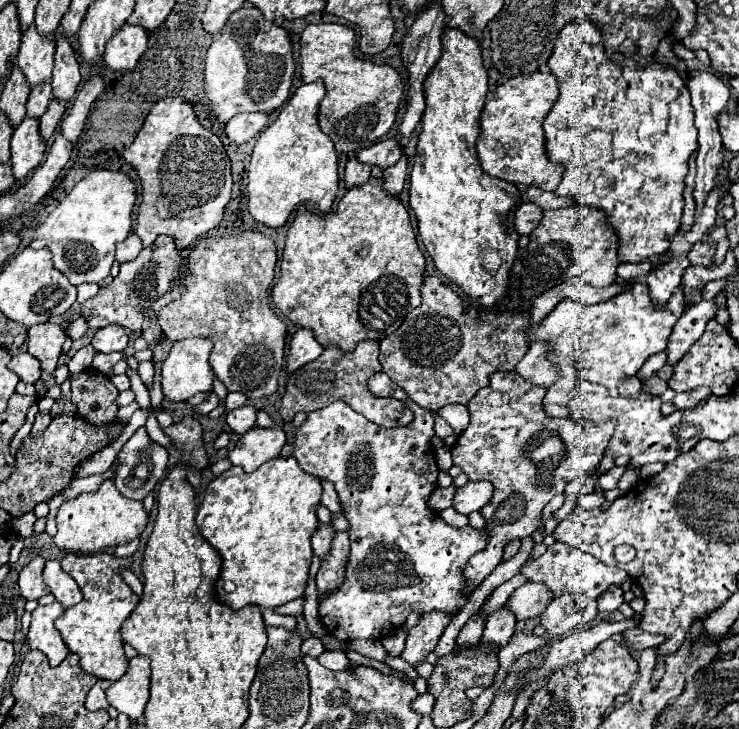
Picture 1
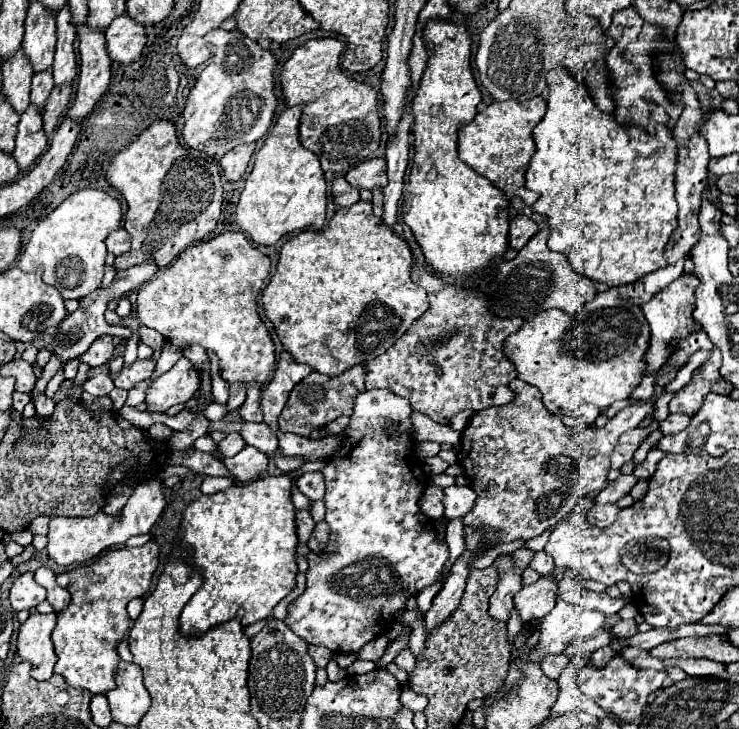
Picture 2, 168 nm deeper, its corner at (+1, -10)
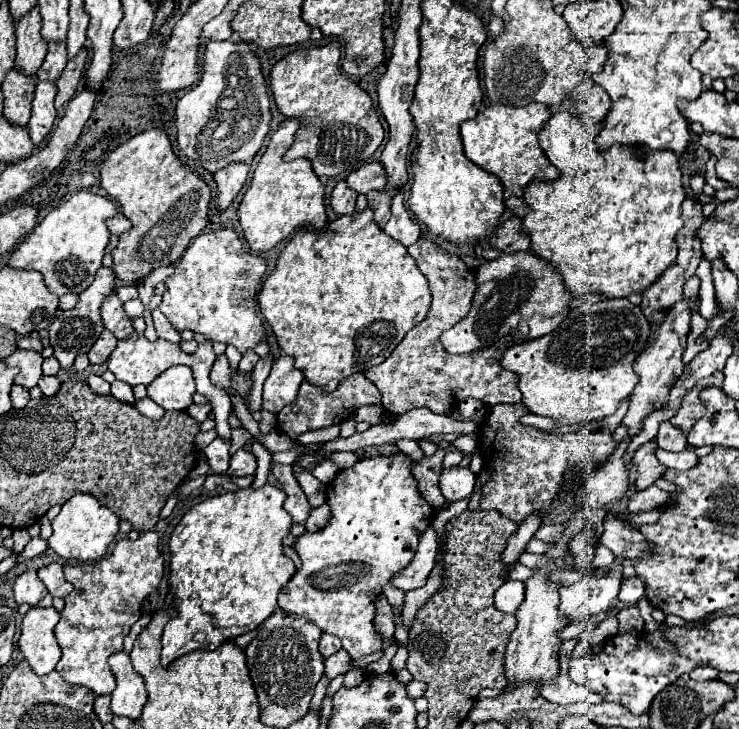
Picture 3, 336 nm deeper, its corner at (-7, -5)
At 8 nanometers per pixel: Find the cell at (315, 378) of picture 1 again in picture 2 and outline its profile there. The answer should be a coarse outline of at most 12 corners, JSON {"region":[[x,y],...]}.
{"region":[[363,366],[311,372],[289,394],[279,430],[309,436],[351,416]]}

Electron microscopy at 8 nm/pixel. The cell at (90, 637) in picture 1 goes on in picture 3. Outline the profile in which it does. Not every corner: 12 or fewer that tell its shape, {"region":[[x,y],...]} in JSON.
{"region":[[159,535],[65,565],[55,671],[95,695],[163,579]]}

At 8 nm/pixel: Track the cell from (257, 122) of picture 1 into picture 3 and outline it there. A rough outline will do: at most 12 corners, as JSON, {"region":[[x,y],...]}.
{"region":[[229,163],[215,173],[217,205],[227,209],[245,185],[249,163]]}

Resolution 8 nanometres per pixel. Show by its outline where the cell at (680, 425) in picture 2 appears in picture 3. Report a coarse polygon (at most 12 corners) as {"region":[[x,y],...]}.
{"region":[[671,421],[661,423],[657,445],[667,451],[683,451],[687,437]]}

